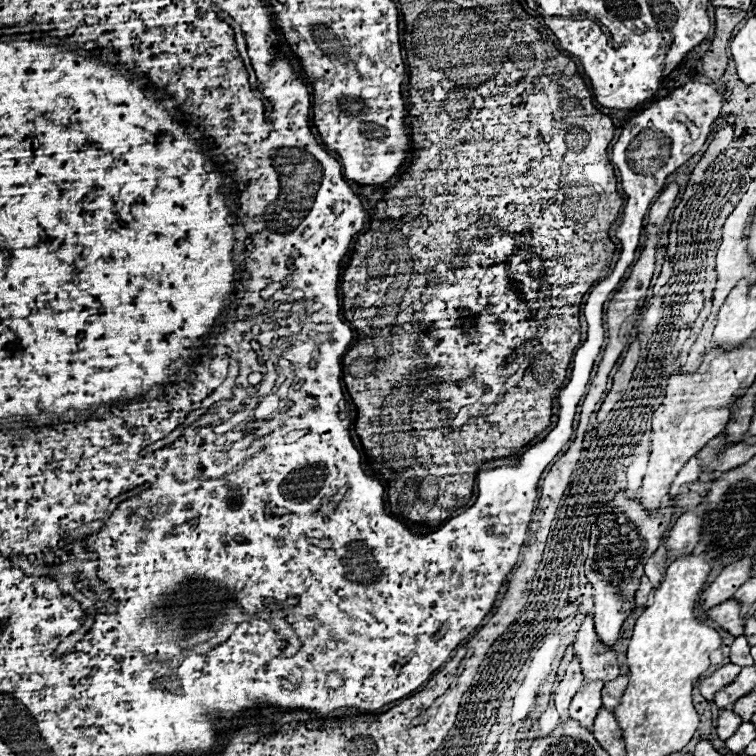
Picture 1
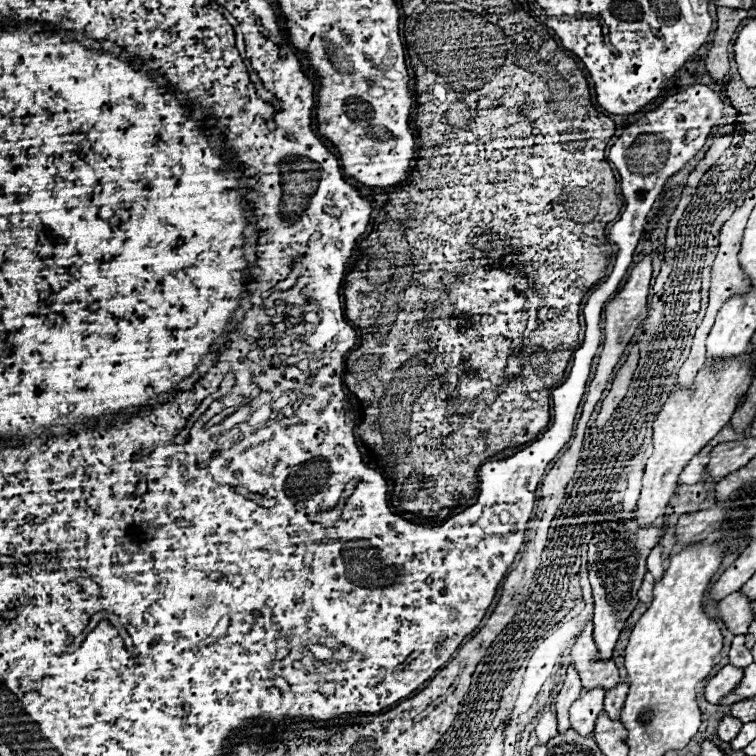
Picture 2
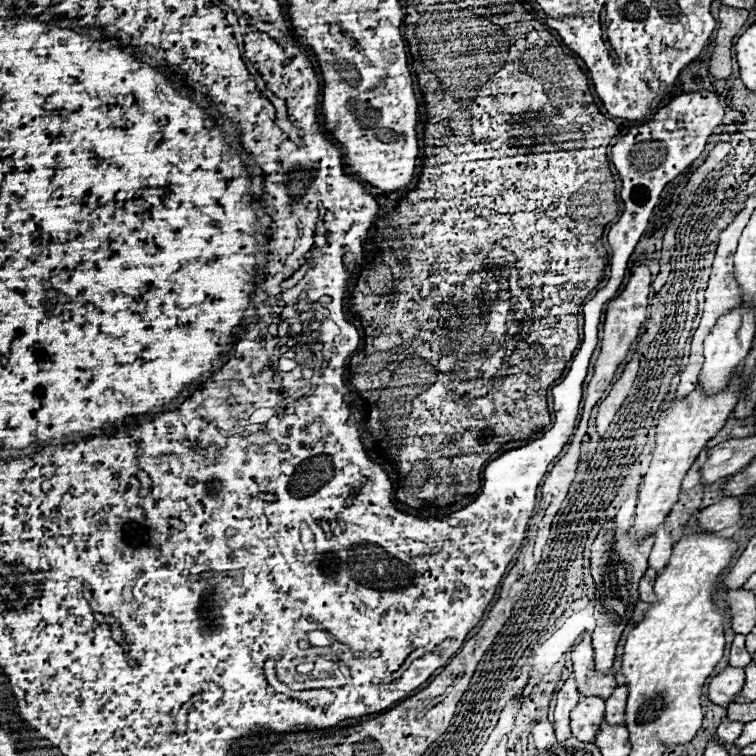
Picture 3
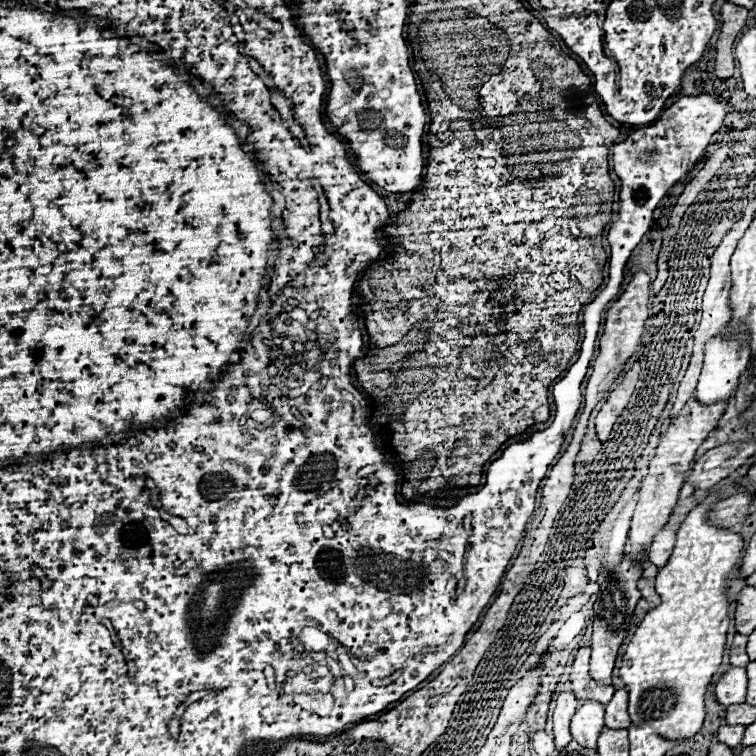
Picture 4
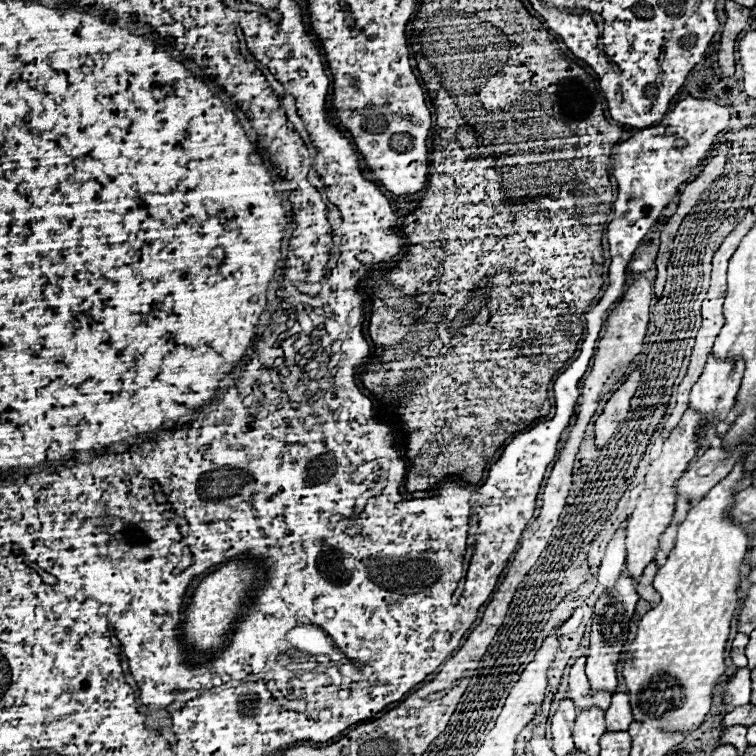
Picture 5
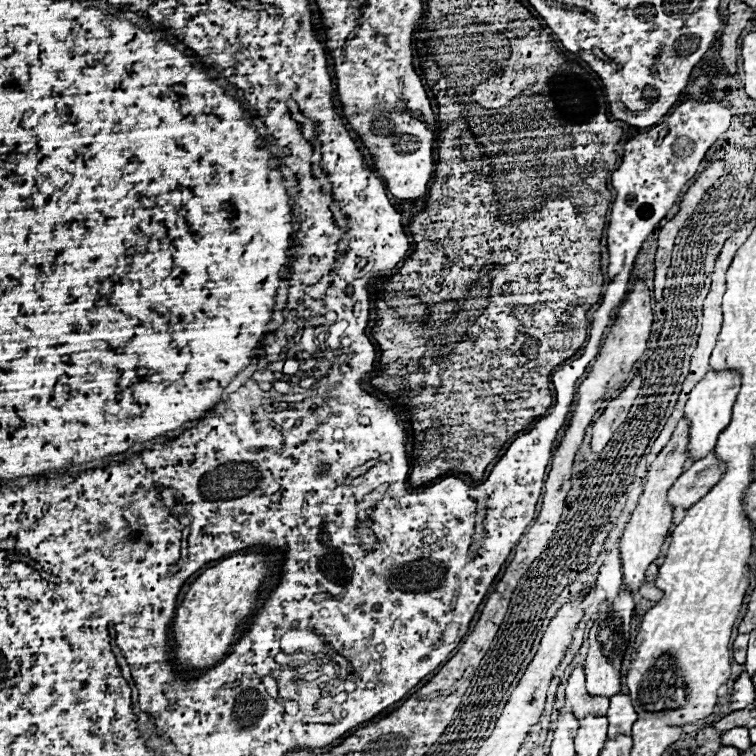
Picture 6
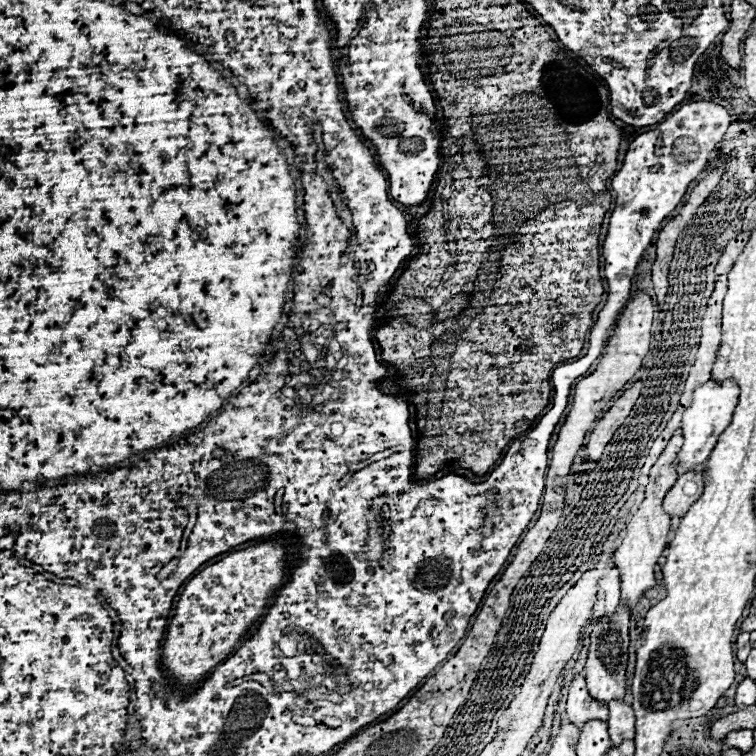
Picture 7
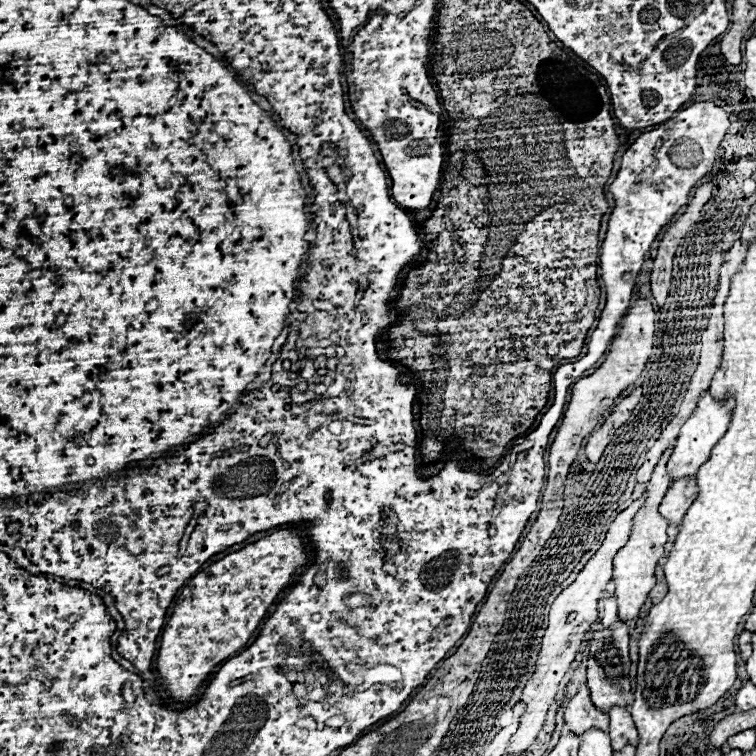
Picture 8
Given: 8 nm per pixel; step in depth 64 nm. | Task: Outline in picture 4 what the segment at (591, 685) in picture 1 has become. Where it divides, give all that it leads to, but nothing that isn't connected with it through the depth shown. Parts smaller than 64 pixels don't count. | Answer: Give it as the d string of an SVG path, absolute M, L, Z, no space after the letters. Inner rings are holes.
M586 700L572 716L572 738L584 748L596 748L596 740L604 728L604 706L596 700Z

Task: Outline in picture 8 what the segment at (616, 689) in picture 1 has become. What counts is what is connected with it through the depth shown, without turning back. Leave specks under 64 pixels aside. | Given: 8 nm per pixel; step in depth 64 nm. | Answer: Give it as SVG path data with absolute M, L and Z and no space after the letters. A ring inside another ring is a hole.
M610 708L610 738L612 748L622 750L626 744L638 744L638 732L632 722L632 714L628 708Z

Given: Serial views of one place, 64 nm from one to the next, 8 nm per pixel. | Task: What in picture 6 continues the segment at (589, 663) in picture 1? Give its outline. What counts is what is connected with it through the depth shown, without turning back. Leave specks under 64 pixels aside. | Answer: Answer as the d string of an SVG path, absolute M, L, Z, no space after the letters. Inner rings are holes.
M578 664L568 680L568 688L566 688L566 700L570 702L576 718L582 718L586 714L606 714L608 712L608 702L610 698L606 696L590 696L586 690L586 682L584 682L584 666Z

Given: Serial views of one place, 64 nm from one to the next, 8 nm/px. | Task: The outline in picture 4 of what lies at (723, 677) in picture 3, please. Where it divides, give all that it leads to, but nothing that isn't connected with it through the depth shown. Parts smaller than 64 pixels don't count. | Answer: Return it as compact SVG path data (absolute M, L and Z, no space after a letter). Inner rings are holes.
M730 668L716 684L714 698L722 706L742 704L746 700L746 668Z

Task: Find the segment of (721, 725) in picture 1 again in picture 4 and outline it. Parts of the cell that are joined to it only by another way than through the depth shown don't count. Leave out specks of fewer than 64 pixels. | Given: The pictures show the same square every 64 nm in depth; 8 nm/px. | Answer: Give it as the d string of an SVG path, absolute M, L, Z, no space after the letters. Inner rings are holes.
M724 724L724 726L718 728L718 740L720 740L722 744L740 746L742 736L744 736L744 726L738 726L738 724L736 724L736 726L728 726L728 724Z

